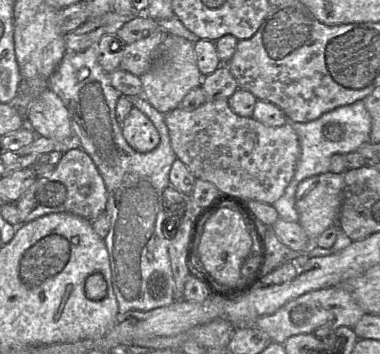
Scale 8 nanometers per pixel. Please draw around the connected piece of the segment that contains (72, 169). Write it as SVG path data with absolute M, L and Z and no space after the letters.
M73 147L62 154L50 176L37 178L16 202L16 207L22 223L53 213L70 213L92 222L105 212L107 201L107 189L94 161L83 149Z

